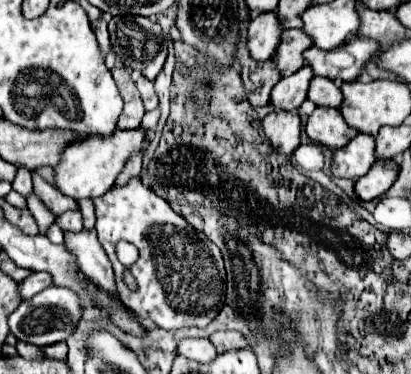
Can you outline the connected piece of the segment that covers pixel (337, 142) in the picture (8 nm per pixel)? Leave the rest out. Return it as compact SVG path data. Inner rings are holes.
M316 108L308 118L306 134L318 144L338 150L346 146L358 132L344 122L338 108Z

